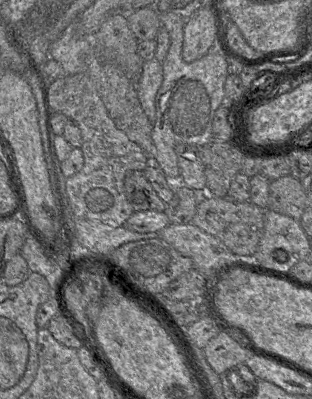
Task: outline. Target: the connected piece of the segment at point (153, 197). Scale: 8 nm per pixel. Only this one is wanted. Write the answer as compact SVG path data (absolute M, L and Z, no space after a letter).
M142 170L127 172L124 192L134 212L154 210L165 211L166 204L160 199Z

